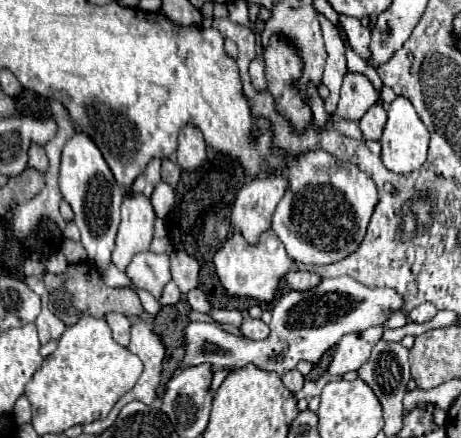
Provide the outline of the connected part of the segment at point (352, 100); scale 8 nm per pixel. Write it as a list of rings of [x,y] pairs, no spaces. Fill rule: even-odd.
[[[347,72],[341,86],[341,100],[337,104],[337,110],[331,114],[331,122],[359,120],[365,114],[365,110],[369,110],[373,104],[389,104],[395,96],[397,94],[391,88],[383,88],[383,92],[377,92],[373,84],[367,80],[367,76]]]

